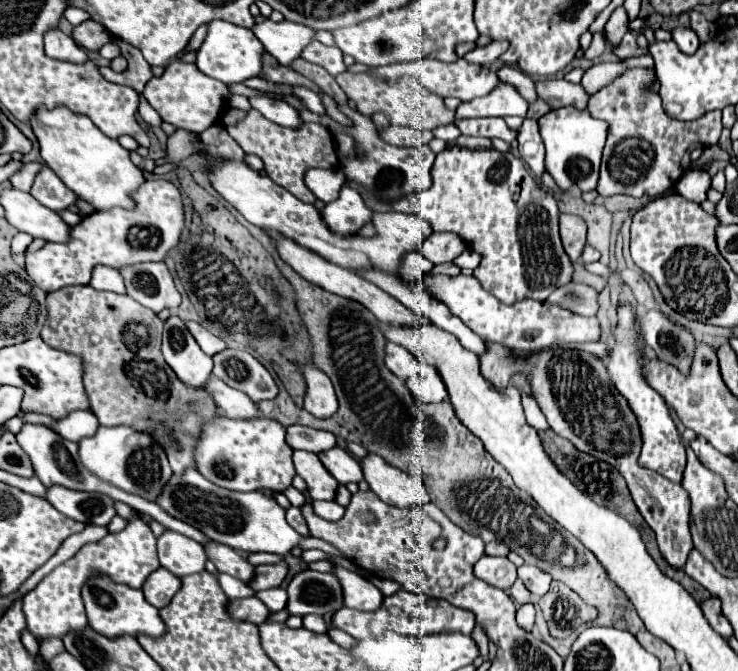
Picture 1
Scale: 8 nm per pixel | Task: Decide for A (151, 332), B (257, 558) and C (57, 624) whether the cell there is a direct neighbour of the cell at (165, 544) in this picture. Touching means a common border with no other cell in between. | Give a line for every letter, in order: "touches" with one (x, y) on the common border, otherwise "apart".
A: apart
B: apart
C: touches (156, 551)

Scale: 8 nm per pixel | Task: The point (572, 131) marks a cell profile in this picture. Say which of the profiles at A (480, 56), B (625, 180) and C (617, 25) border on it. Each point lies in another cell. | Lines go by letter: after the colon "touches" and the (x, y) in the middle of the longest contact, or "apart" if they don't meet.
A: apart
B: touches (604, 143)
C: apart

